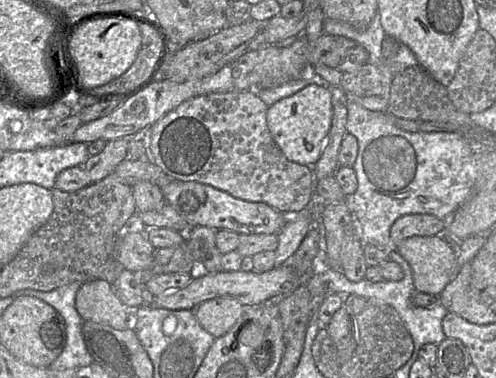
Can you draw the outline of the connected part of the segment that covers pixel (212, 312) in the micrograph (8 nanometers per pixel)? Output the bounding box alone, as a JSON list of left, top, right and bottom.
[194,297,244,338]

